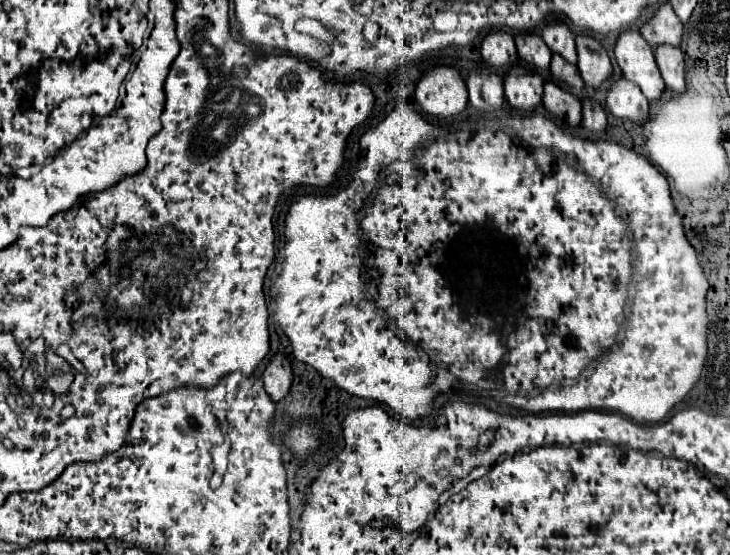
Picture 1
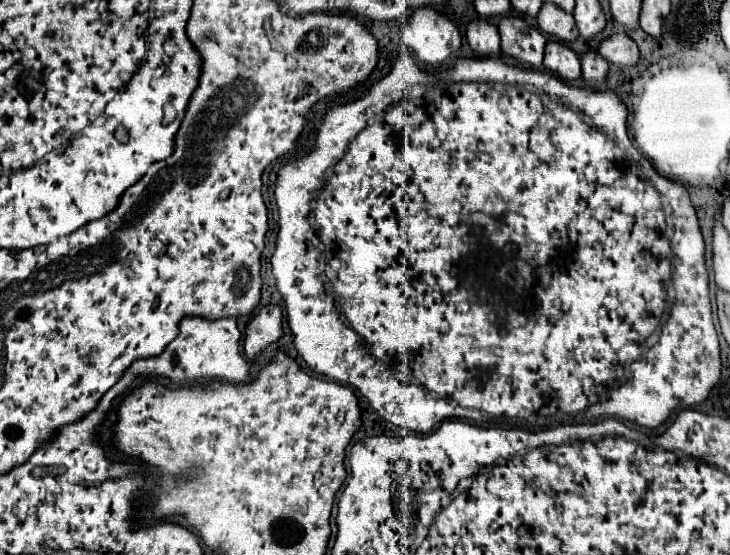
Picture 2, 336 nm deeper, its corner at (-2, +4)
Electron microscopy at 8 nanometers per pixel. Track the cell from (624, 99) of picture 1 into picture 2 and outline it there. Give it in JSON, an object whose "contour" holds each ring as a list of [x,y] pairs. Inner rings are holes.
{"contour":[[[613,33],[611,37],[603,39],[599,53],[617,65],[635,65],[639,61],[639,49],[627,33]]]}

